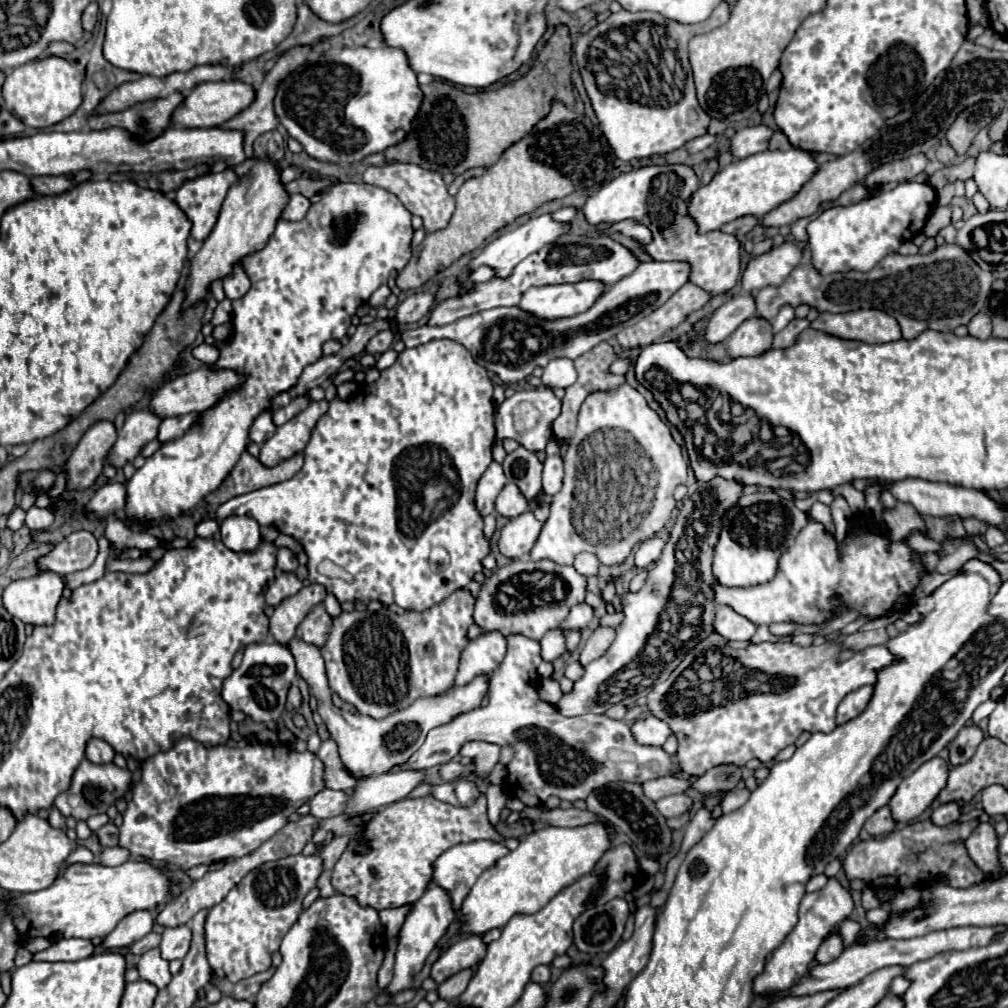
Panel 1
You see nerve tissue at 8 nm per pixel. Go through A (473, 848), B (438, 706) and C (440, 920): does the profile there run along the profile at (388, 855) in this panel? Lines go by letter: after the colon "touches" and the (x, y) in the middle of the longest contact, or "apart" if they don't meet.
A: touches (448, 849)
B: touches (390, 804)
C: touches (421, 895)

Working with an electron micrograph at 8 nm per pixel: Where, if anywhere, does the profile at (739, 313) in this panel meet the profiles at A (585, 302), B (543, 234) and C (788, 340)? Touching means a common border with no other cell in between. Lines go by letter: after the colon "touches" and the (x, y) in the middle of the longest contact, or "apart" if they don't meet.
A: apart
B: apart
C: apart

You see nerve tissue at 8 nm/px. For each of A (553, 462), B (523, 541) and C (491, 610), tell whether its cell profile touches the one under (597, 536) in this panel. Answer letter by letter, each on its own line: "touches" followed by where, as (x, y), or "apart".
A: touches (563, 476)
B: touches (536, 539)
C: touches (551, 560)

